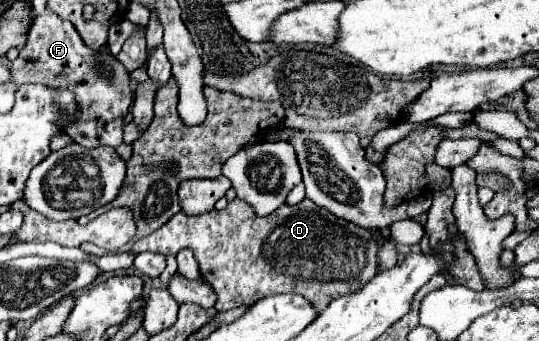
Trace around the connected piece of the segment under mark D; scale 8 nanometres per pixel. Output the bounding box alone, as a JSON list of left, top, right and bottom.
[134,199,382,311]

